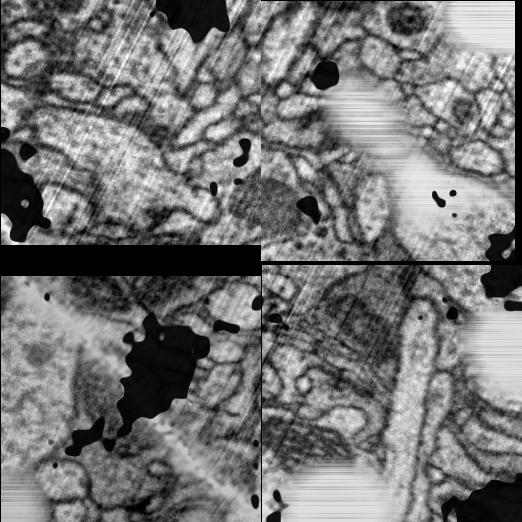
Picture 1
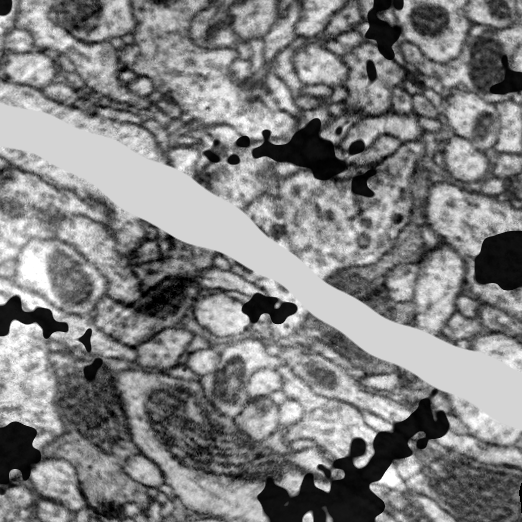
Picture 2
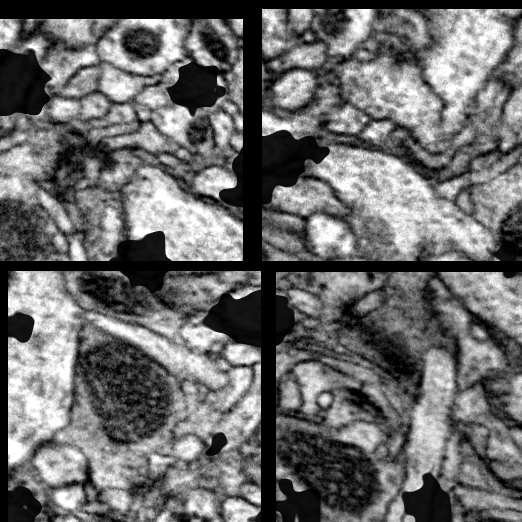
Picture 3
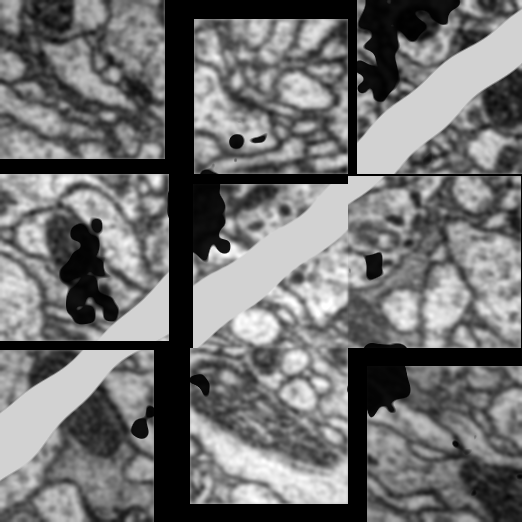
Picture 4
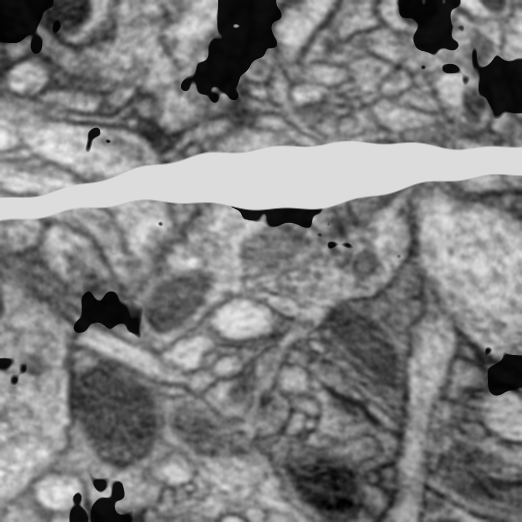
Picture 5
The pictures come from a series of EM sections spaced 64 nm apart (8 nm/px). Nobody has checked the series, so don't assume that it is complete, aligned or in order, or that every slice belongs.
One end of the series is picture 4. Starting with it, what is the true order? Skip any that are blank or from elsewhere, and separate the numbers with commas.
4, 2, 5, 1, 3

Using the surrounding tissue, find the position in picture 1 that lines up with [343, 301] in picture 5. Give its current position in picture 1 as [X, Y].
[334, 278]

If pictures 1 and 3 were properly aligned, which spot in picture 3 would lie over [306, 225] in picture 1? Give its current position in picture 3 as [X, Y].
[40, 250]

